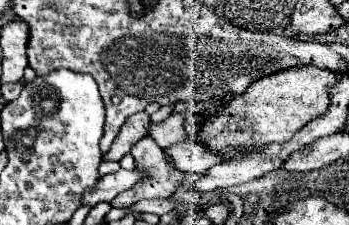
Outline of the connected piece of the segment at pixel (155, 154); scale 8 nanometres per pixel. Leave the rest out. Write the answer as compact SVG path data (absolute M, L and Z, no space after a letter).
M144 137L132 147L132 155L138 171L146 171L146 179L134 185L124 195L116 195L110 205L112 207L132 207L140 199L168 199L172 197L182 181L188 179L186 173L174 171L172 165L162 155L162 149L150 139Z

